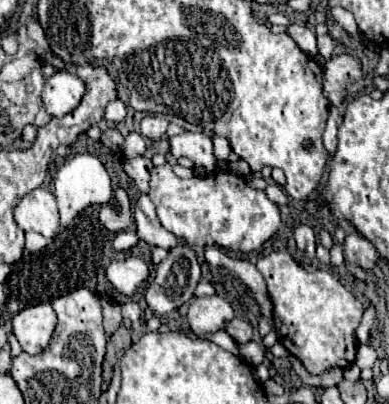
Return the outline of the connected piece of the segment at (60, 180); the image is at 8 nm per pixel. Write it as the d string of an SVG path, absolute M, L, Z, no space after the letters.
M75 155L65 161L65 165L59 169L55 175L55 199L59 205L59 219L61 219L61 229L67 229L73 219L77 217L79 211L85 207L99 203L107 205L113 203L113 189L111 189L111 179L101 161L95 155Z

